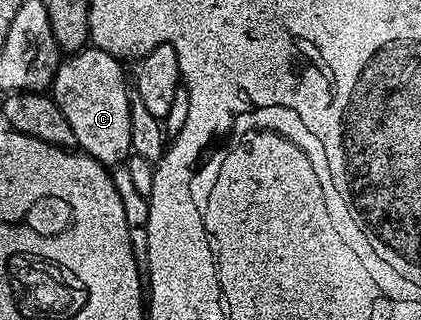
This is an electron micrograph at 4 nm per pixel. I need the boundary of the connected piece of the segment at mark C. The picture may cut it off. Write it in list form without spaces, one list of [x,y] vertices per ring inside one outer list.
[[[83,48],[67,60],[59,61],[58,71],[54,73],[52,97],[54,103],[64,112],[68,124],[72,124],[72,132],[76,136],[81,153],[89,154],[101,166],[114,168],[114,165],[125,163],[130,157],[130,141],[132,140],[132,120],[130,119],[130,96],[128,74],[122,71],[123,63],[114,55],[97,48]]]

